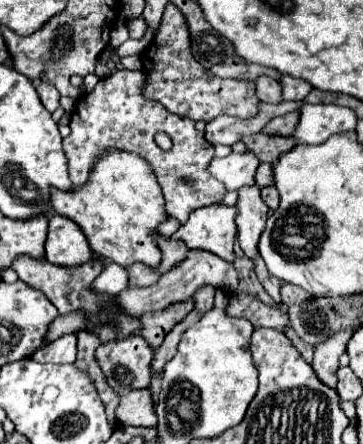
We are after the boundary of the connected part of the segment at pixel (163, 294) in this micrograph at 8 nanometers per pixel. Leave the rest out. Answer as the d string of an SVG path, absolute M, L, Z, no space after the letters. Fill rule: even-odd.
M189 251L187 259L181 261L177 267L173 267L171 271L167 271L157 285L143 287L143 289L123 289L117 295L117 307L133 317L141 317L143 313L161 311L171 303L189 299L195 293L195 289L203 285L213 285L223 291L233 291L237 287L237 281L239 277L233 263L225 263L223 259L217 259L217 255L209 255L209 251Z

